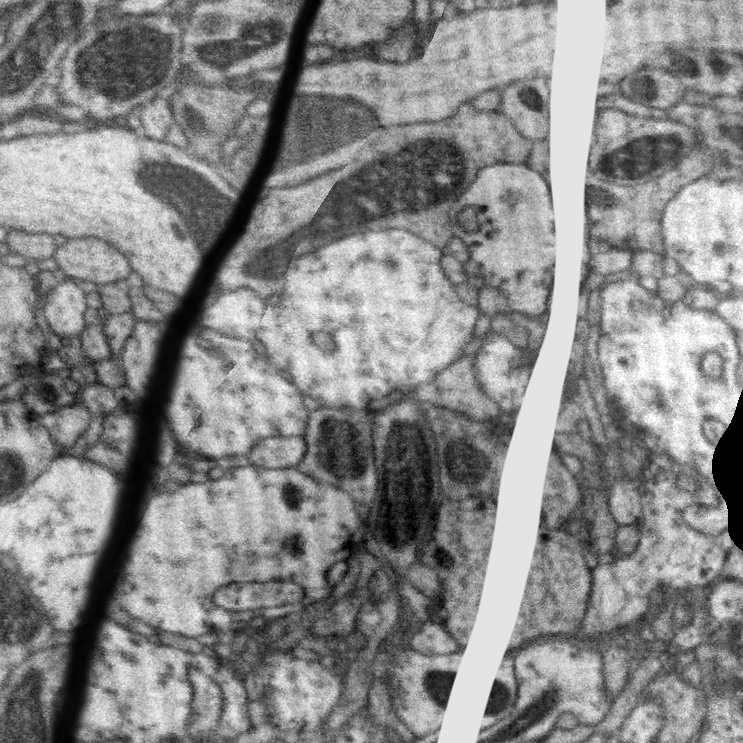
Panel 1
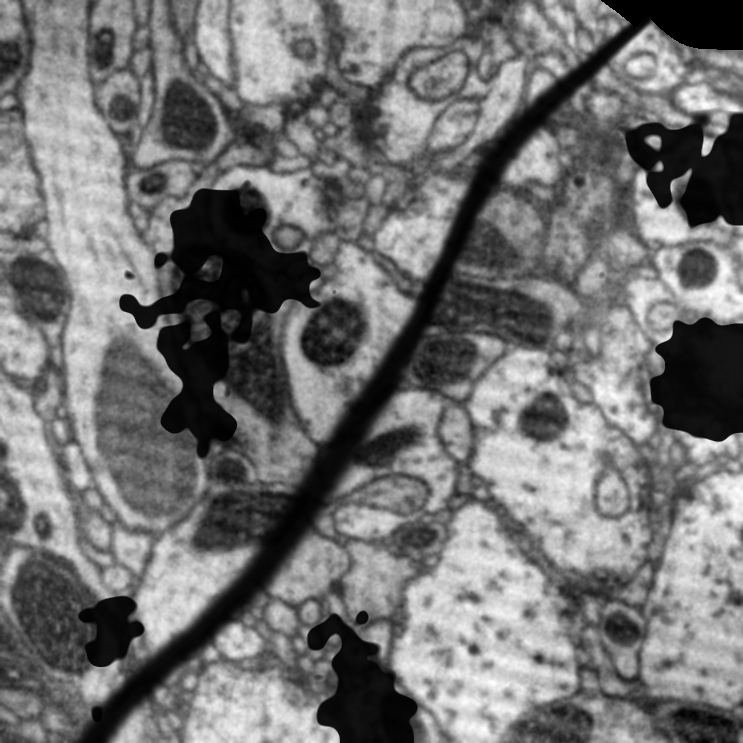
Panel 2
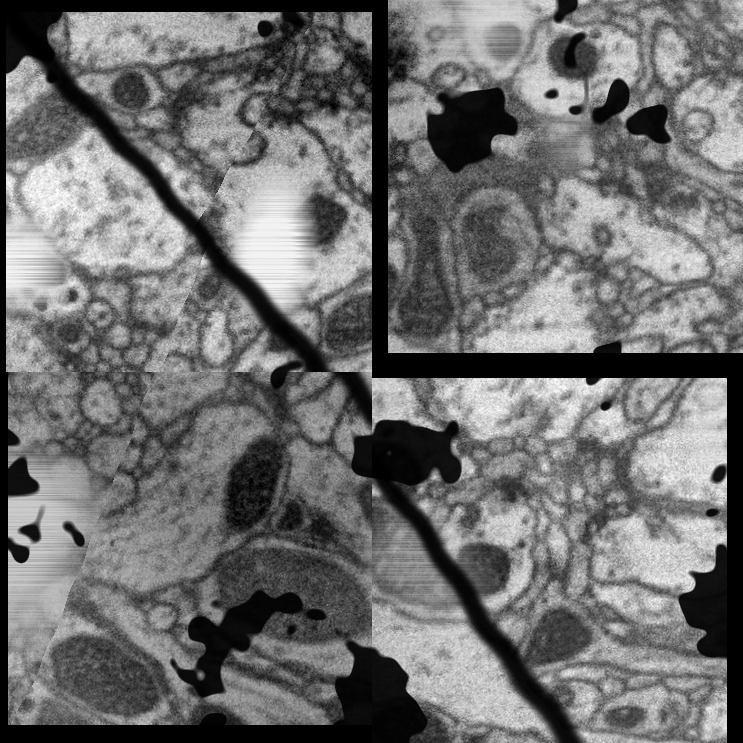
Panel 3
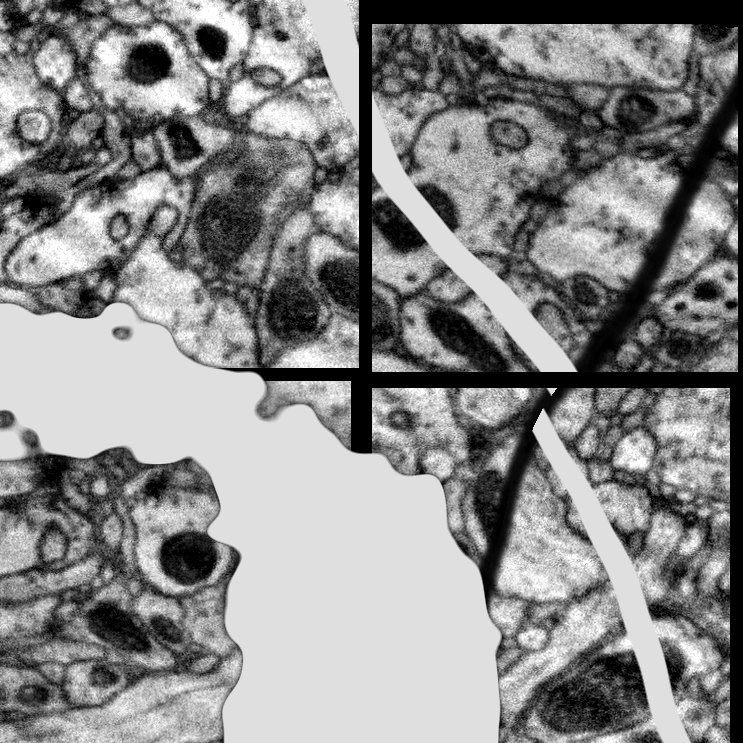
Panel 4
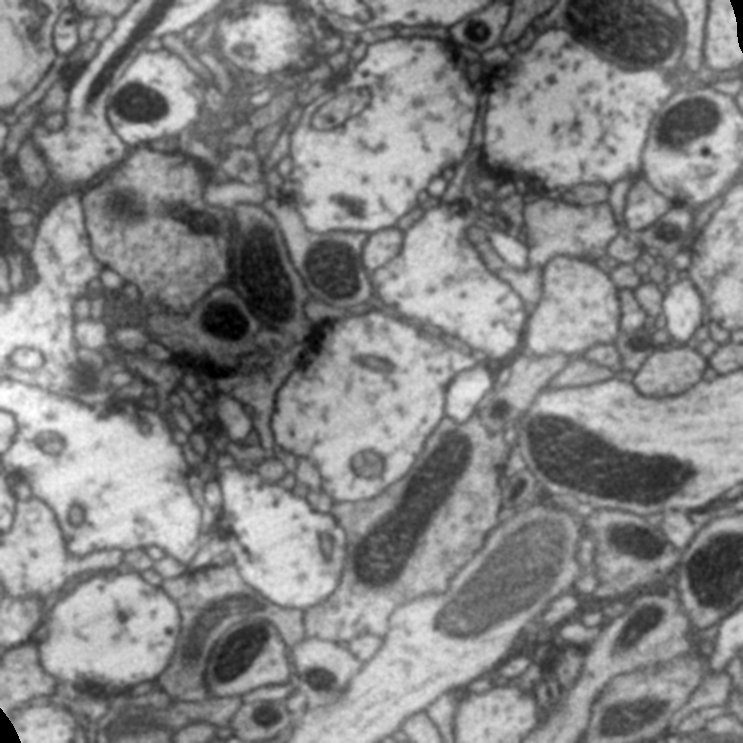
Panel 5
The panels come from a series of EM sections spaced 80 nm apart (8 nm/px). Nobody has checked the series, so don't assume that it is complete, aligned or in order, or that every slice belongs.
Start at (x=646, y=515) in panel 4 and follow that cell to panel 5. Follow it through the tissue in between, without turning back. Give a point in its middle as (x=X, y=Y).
(x=669, y=371)

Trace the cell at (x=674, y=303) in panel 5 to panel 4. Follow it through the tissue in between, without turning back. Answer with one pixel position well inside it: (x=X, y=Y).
(x=635, y=453)

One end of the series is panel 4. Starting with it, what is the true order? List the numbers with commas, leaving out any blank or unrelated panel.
4, 3, 2, 1, 5

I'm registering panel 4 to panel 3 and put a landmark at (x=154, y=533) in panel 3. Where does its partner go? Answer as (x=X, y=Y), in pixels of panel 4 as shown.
(x=549, y=553)

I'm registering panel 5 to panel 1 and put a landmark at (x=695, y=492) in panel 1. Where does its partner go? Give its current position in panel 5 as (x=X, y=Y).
(x=42, y=380)

